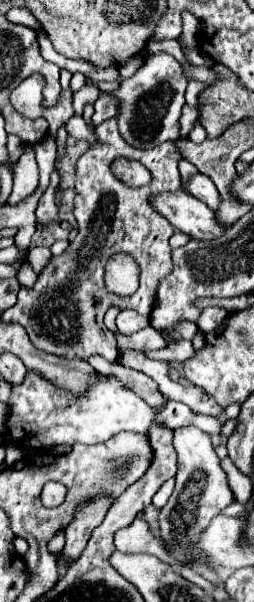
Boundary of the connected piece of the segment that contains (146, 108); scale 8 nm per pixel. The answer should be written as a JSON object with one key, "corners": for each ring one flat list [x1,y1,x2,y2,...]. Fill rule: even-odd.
{"corners":[[157,54,147,58,133,78,123,80,121,86,111,92,119,106,115,118,119,120,121,136,135,148,153,148,155,144,179,138,179,118,185,104,185,88,187,80,173,56]]}

